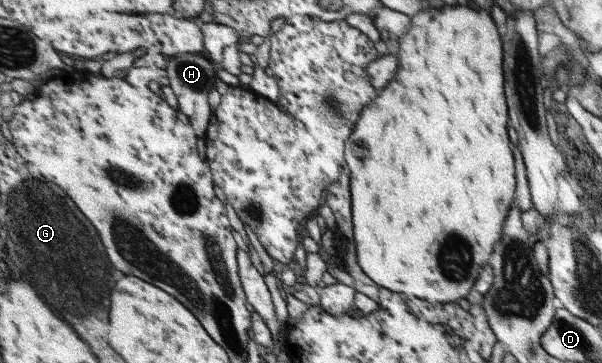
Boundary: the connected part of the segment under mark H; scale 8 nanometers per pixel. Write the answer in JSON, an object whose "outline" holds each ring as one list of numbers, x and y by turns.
{"outline":[[180,53,174,55,174,59,169,61,166,69,170,73,170,86,178,93,180,110,190,118,194,118,194,128,198,130,198,136,206,136,208,126,214,116,214,110,210,104,210,94,216,88,216,80,218,80,216,66,203,54]]}

